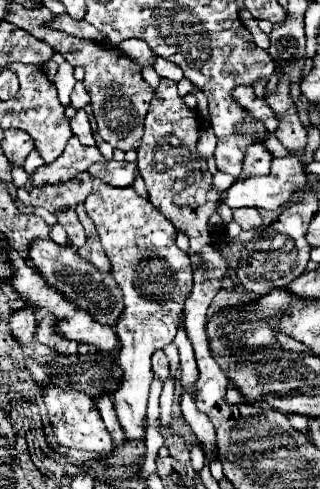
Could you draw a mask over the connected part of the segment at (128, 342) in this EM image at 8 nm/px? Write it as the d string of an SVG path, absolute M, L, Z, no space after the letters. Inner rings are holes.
M94 178L94 190L86 198L86 212L96 224L100 242L112 262L112 274L124 292L124 312L116 324L116 334L120 338L120 352L118 364L124 370L122 386L112 394L116 416L124 428L124 434L130 440L144 440L144 424L146 424L146 406L148 406L148 392L152 382L152 366L150 358L156 348L164 348L176 336L176 326L182 316L182 304L192 288L192 266L190 256L176 246L176 228L168 222L148 200L142 200L134 188L114 188L98 178Z

